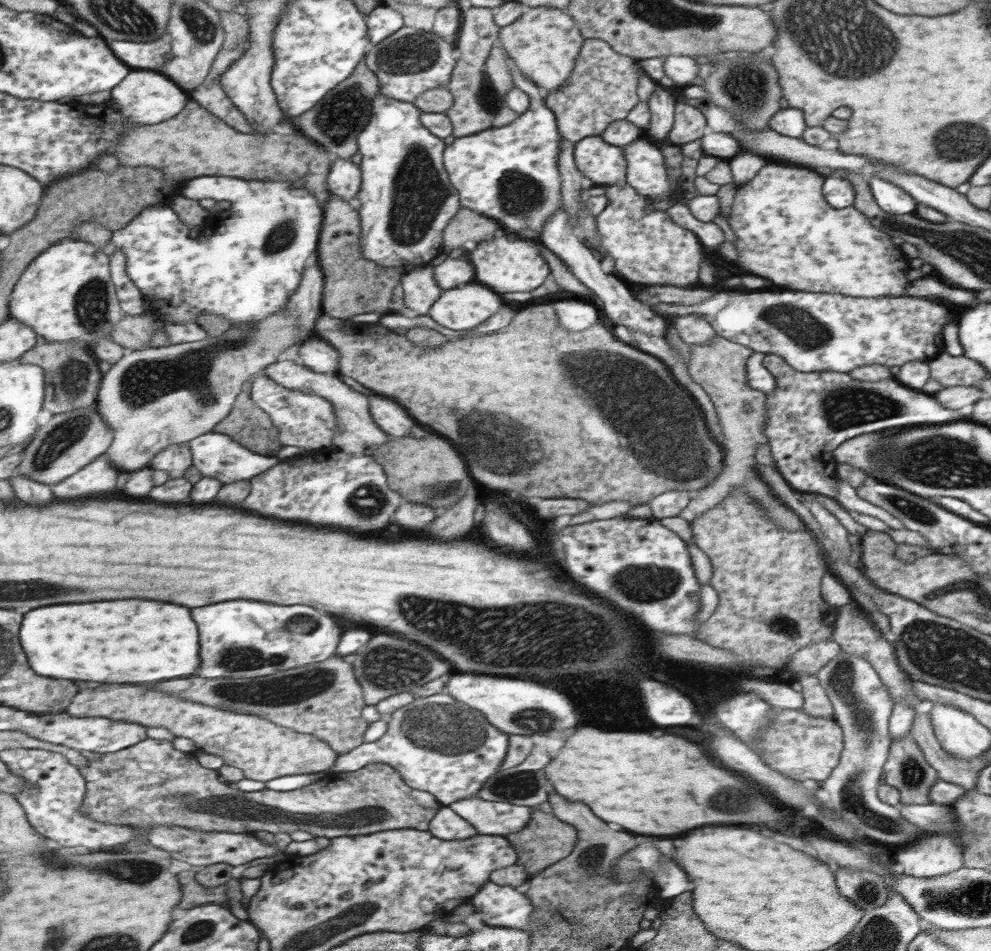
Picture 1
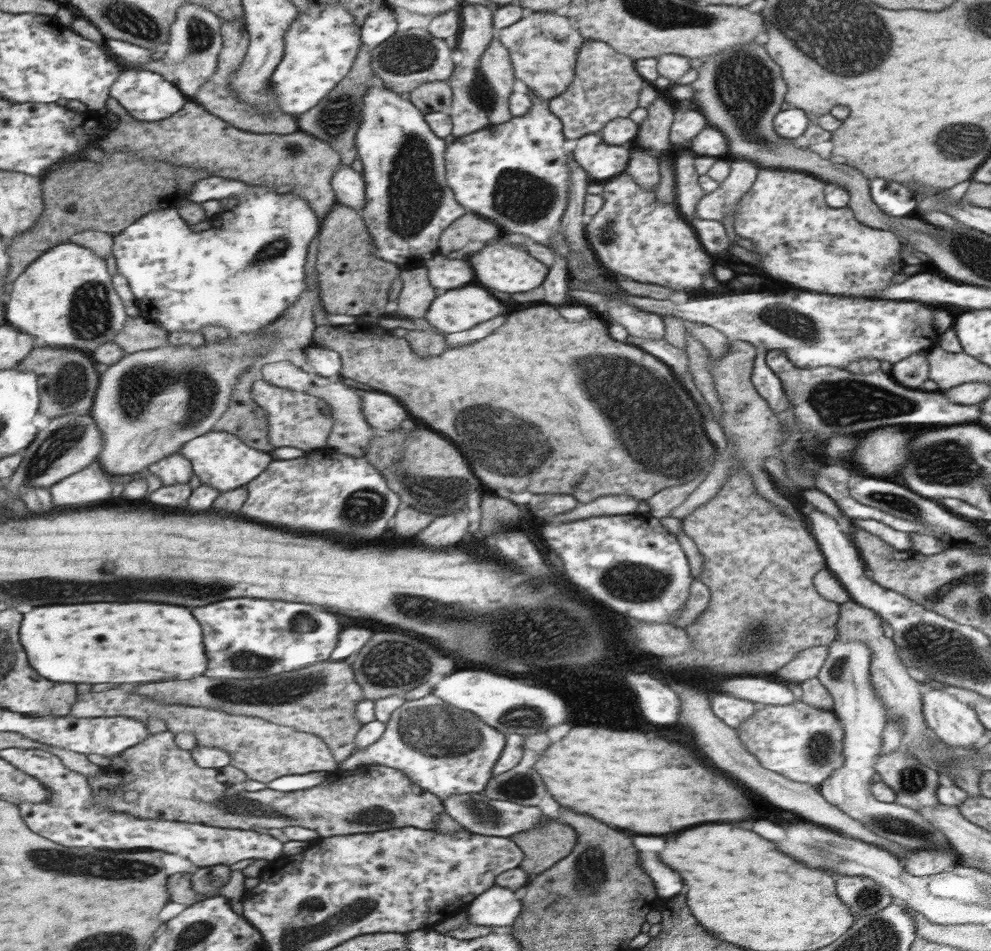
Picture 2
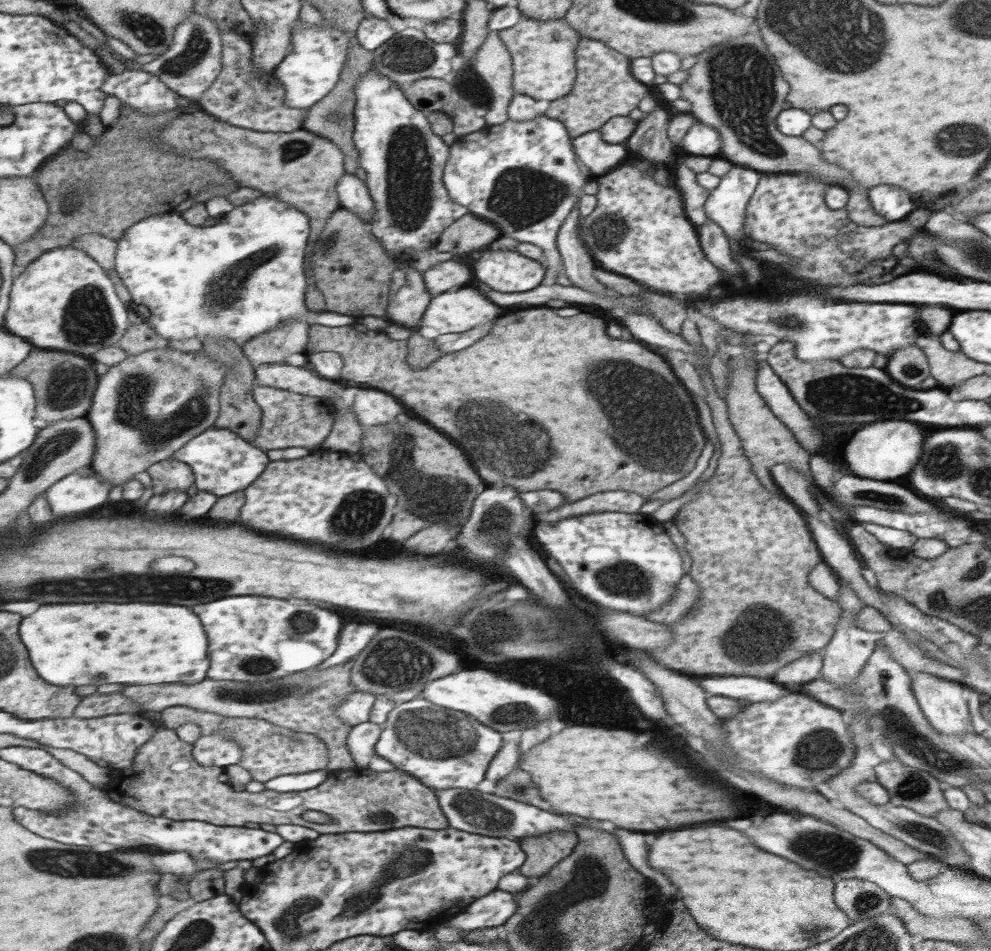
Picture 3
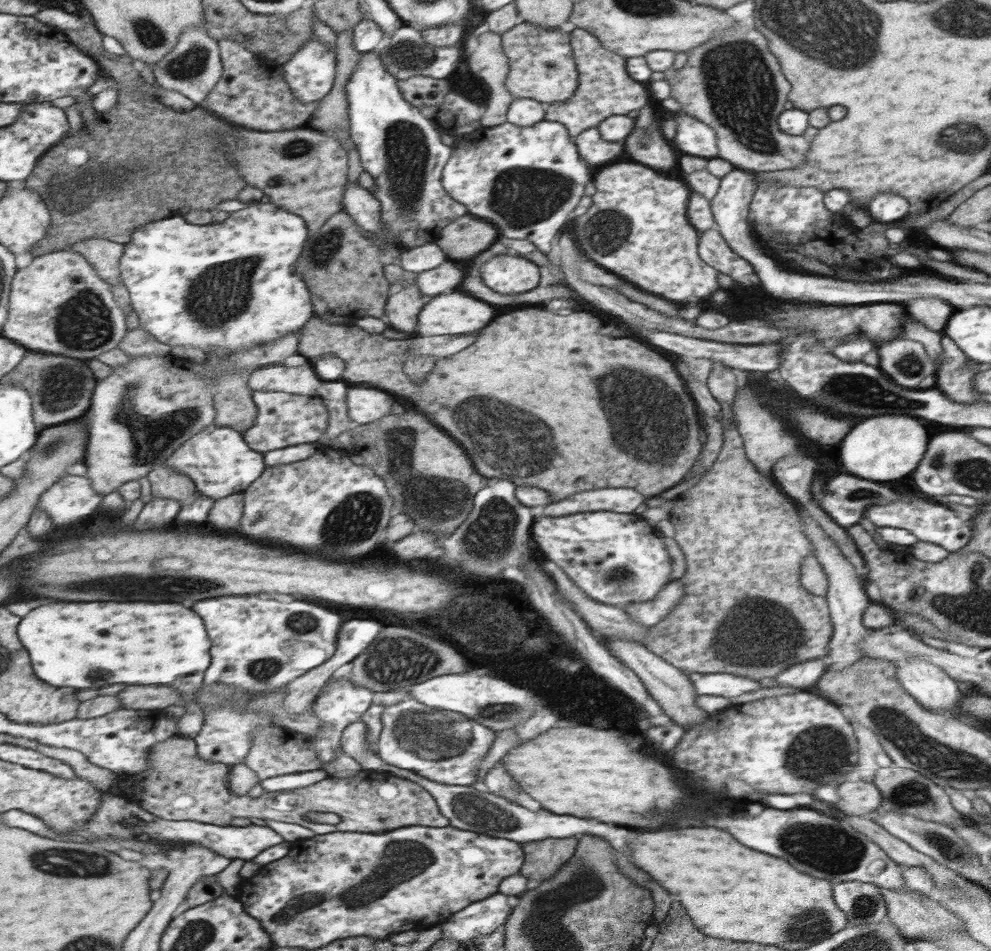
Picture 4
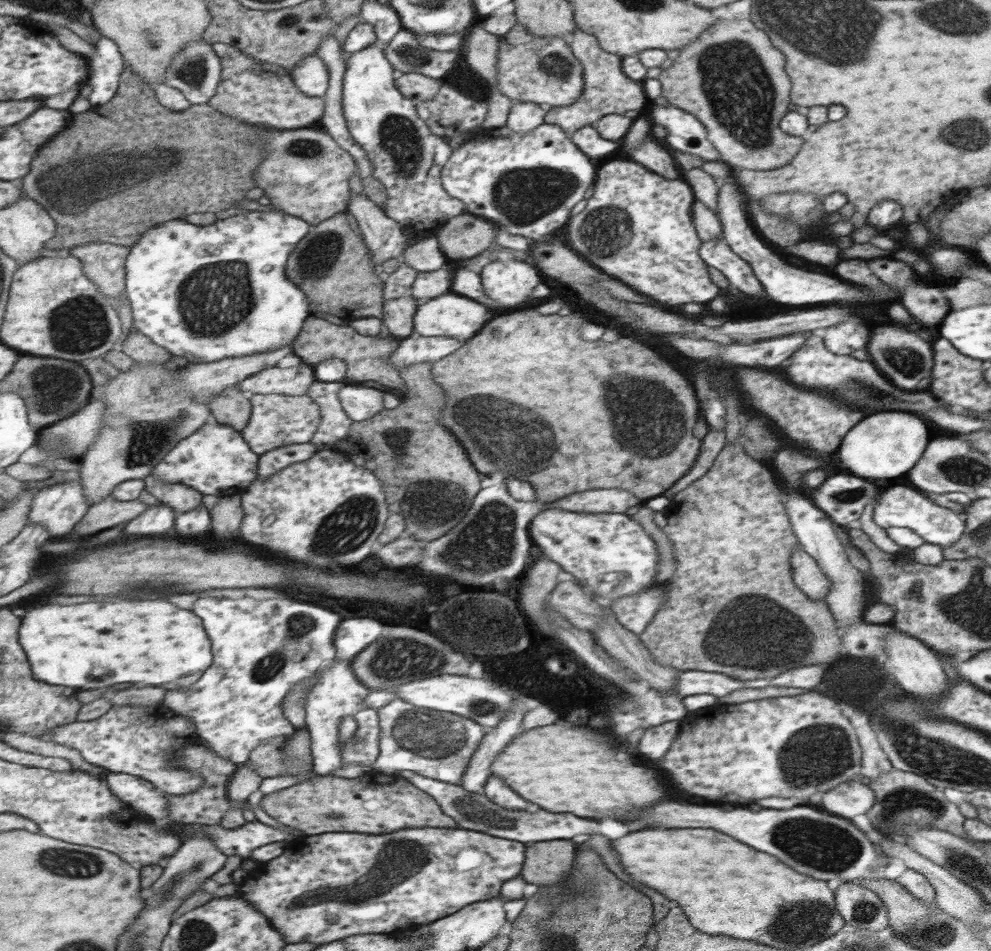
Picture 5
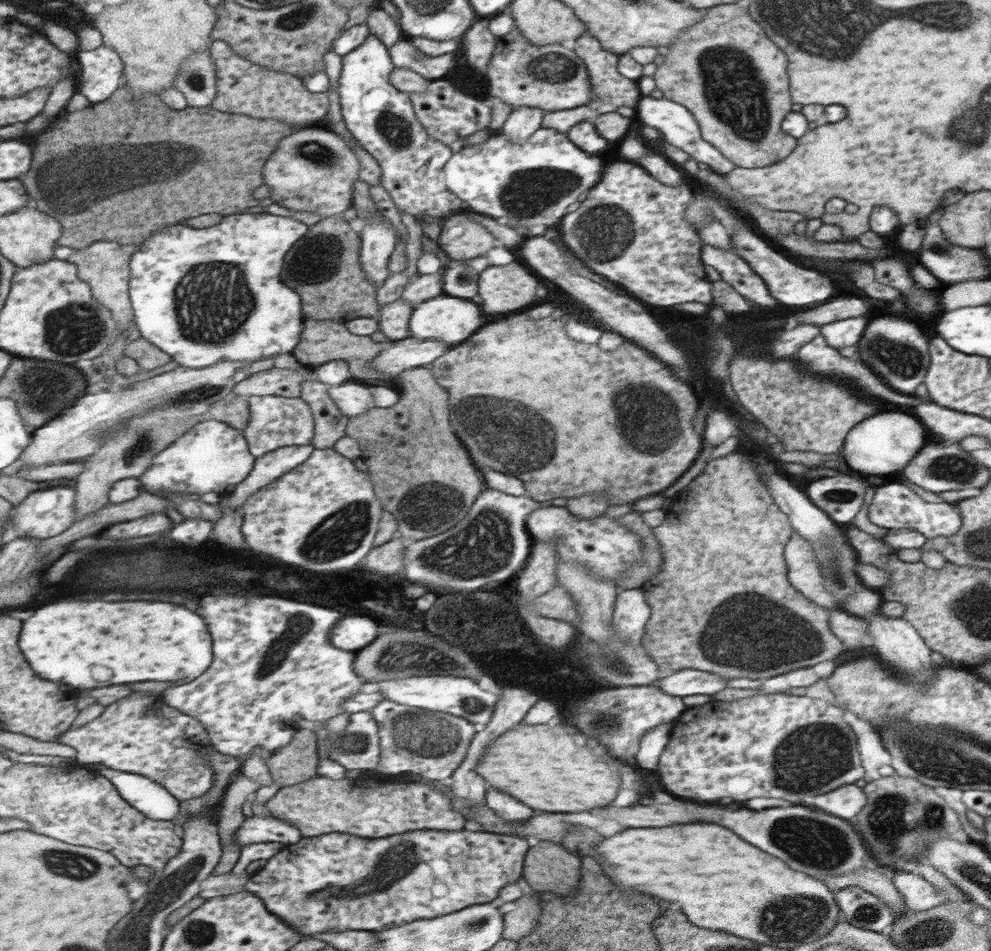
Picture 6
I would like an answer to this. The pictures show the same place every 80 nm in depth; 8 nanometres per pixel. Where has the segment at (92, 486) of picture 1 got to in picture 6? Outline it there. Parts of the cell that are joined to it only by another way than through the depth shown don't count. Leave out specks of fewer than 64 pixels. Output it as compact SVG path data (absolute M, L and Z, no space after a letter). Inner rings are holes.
M75 486L31 493L13 518L16 536L41 540L69 530L77 521L75 494Z

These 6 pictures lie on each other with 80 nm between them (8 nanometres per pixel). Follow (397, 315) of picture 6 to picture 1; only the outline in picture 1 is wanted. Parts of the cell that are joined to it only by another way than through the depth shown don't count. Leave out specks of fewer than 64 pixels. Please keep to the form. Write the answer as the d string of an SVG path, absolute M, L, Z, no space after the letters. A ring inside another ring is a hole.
M431 264L415 267L400 280L403 291L403 307L417 314L427 314L429 307L439 298L442 291L433 278Z

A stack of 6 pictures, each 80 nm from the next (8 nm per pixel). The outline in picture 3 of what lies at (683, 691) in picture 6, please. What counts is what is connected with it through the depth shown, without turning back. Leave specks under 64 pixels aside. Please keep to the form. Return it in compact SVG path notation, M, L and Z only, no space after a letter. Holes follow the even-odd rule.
M715 676L715 678L701 678L699 686L715 696L725 698L741 698L749 702L773 702L789 692L783 690L779 684L763 680L763 678L747 678L747 676Z

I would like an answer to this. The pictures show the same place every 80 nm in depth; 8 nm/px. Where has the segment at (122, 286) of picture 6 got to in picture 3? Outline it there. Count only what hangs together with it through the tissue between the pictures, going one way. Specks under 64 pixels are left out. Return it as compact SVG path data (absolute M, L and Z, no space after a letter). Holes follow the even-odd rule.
M87 233L75 239L73 246L84 250L89 256L99 261L106 268L108 275L110 270L116 271L116 256L118 254L119 240L106 237L101 233Z

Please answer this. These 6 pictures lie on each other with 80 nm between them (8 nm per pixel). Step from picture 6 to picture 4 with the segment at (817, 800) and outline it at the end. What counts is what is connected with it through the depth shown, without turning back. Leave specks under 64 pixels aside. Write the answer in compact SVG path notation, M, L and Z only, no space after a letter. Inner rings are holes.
M848 781L837 787L839 801L831 806L845 816L860 816L875 810L882 803L882 793L875 784L864 781Z

